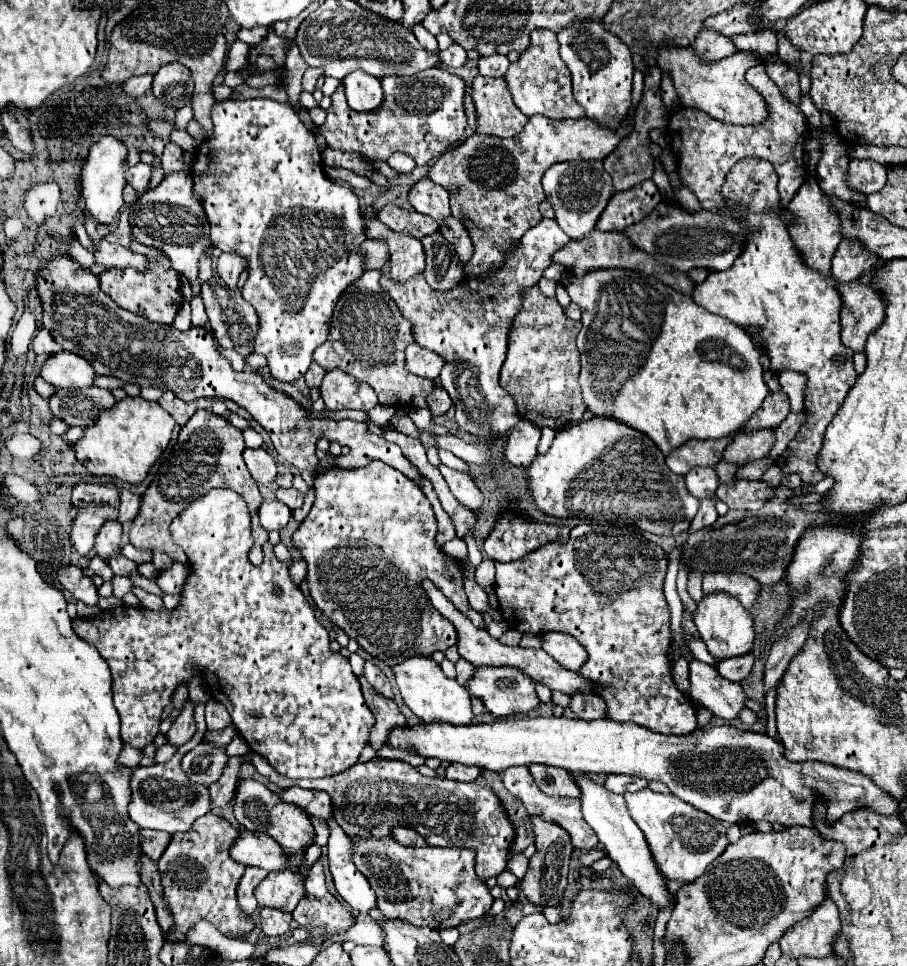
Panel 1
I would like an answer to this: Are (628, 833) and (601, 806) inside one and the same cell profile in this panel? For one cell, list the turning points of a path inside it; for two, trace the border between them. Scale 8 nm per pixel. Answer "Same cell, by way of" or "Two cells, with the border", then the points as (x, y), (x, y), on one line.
Same cell, by way of (627, 828)

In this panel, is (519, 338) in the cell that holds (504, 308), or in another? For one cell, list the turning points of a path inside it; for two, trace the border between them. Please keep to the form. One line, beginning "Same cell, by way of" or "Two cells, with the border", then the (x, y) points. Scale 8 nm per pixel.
Two cells, with the border (508, 392), (500, 387), (499, 374), (506, 360), (509, 334), (512, 332), (514, 319), (521, 311), (524, 291), (528, 291), (534, 285), (538, 285)

